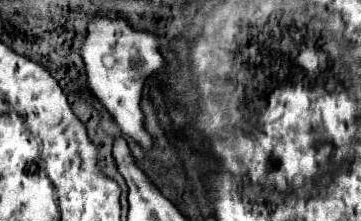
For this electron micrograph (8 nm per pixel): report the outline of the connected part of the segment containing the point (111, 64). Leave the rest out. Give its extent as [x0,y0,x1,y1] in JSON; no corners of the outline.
[82,19,164,149]

